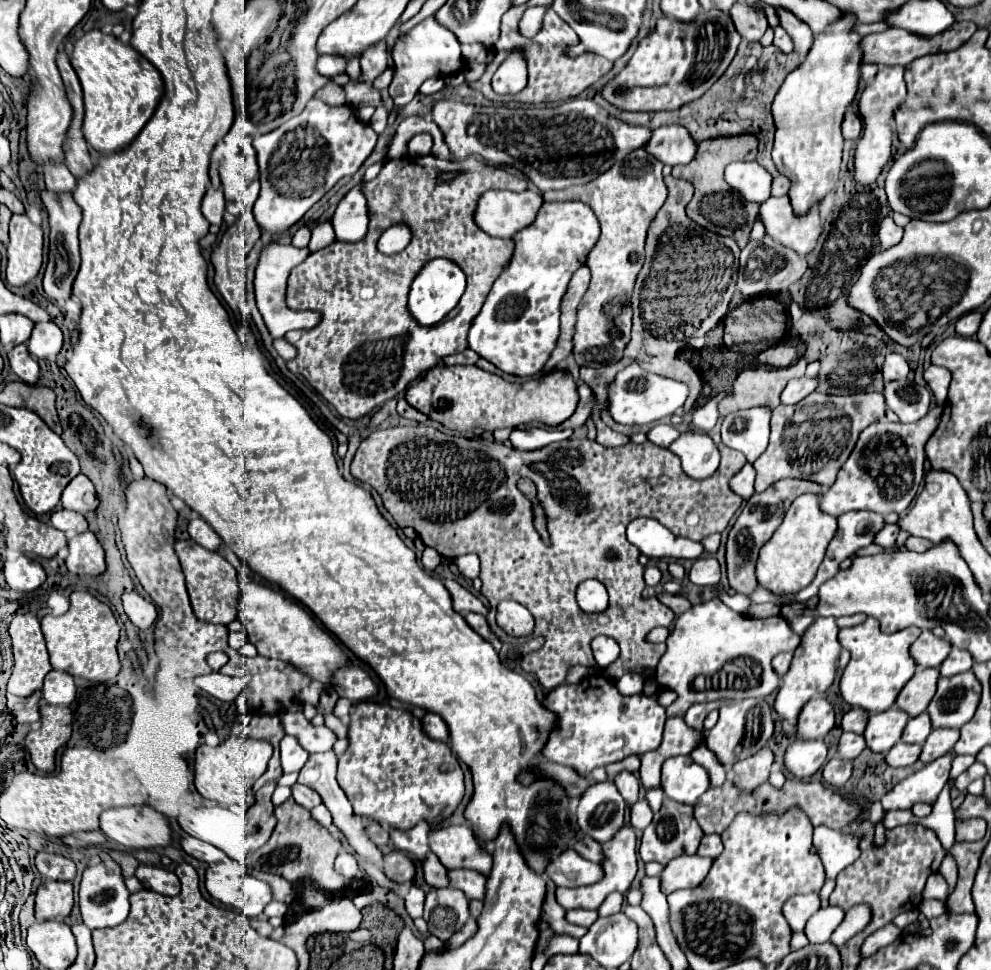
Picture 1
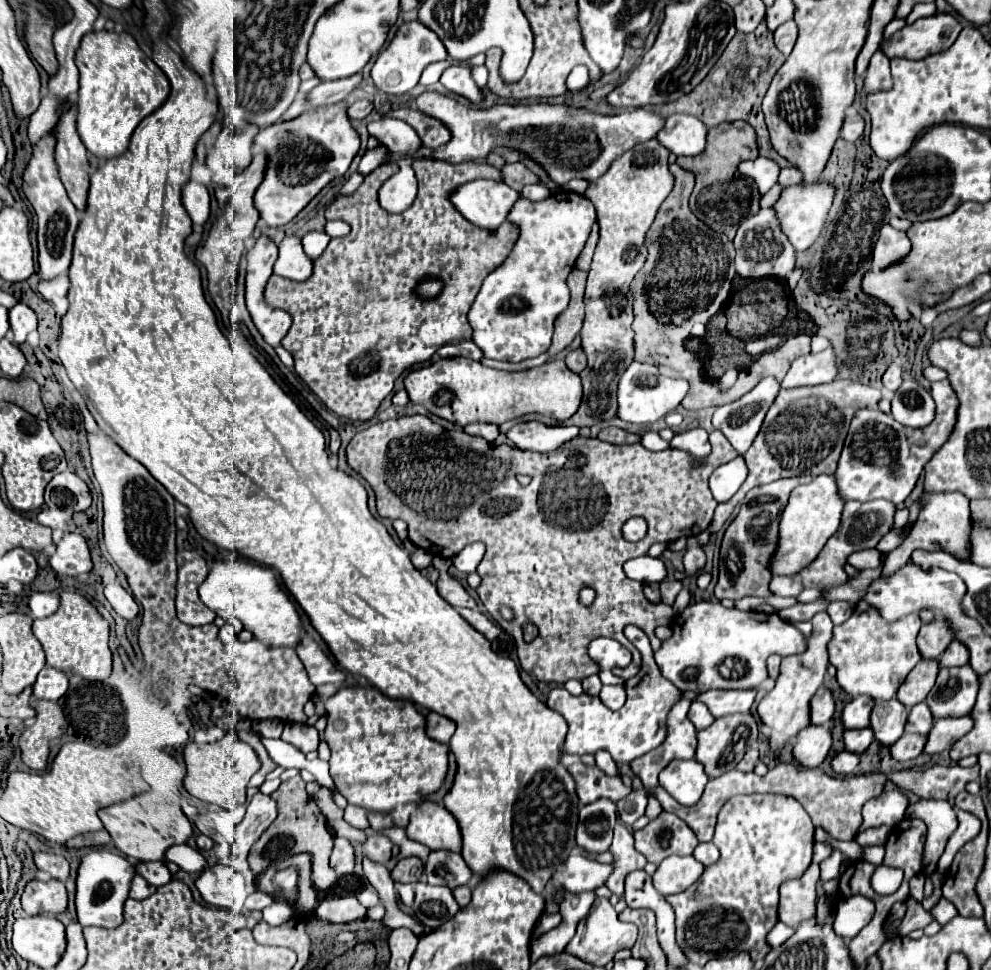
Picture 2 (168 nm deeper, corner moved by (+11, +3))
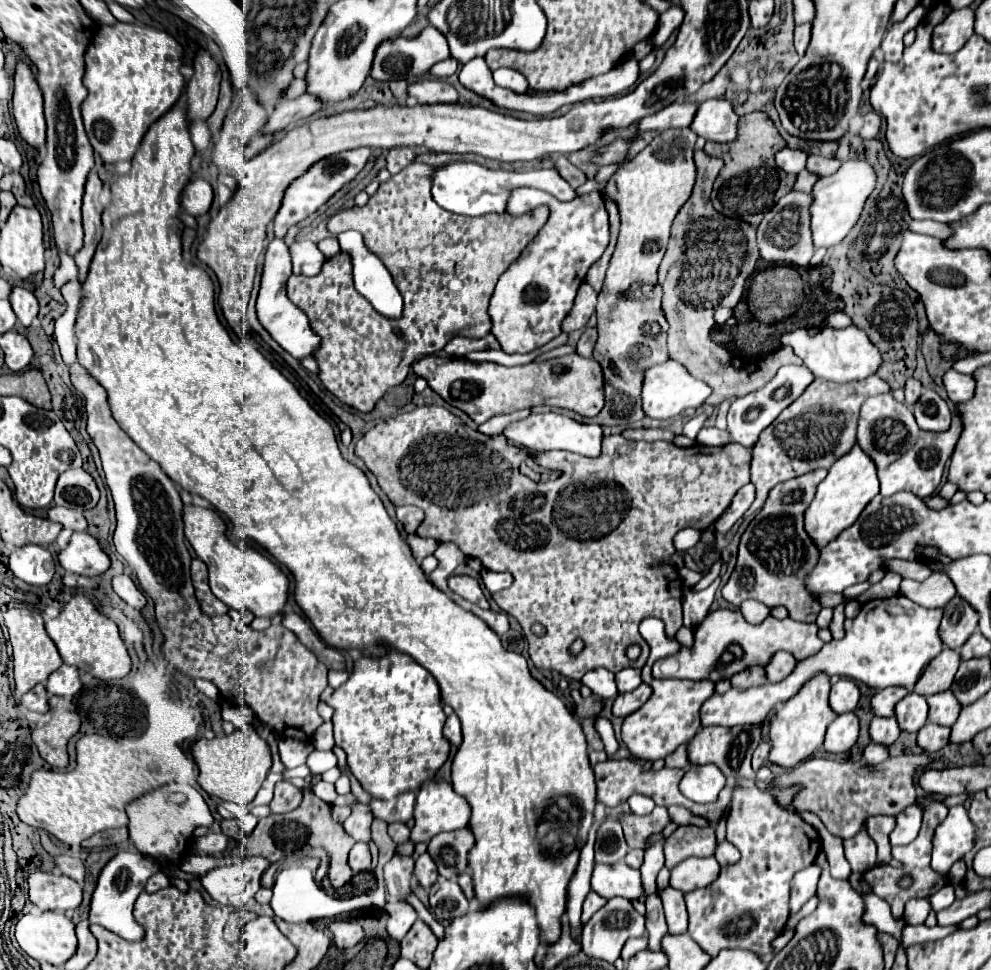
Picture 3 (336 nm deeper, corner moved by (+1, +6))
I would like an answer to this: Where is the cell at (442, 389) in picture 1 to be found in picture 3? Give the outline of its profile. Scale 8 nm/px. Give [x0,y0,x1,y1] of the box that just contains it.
[413,354,603,424]

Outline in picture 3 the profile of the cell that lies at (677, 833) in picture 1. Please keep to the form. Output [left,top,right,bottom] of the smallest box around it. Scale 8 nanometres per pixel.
[665,826,715,868]

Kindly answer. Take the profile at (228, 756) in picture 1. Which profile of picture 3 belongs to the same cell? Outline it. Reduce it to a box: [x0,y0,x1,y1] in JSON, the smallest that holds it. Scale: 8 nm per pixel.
[193,730,271,806]

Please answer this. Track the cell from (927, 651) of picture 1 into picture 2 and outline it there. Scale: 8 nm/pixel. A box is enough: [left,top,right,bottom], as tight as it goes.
[917,619,955,659]

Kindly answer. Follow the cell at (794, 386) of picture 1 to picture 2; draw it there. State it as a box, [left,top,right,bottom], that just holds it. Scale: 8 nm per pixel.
[781,347,837,389]

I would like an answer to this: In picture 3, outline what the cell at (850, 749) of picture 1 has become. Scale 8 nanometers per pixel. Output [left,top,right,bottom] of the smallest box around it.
[869,718,901,746]

